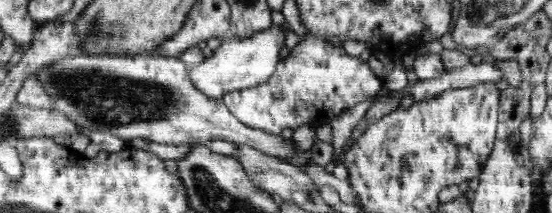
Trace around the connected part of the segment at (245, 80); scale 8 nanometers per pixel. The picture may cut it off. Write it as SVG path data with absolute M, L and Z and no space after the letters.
M273 23L263 31L250 34L246 38L232 32L220 39L221 45L214 52L208 52L203 63L189 70L189 81L211 100L221 100L226 93L235 90L258 87L269 81L280 63L280 51L285 48L287 30Z

